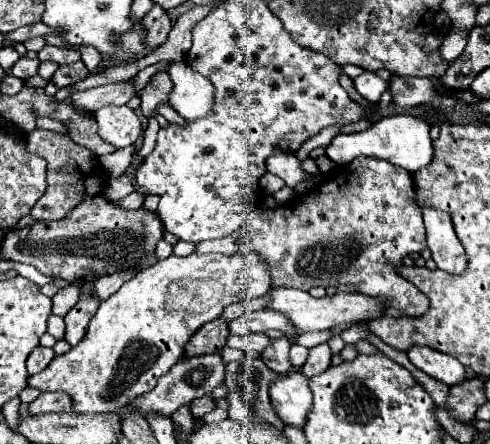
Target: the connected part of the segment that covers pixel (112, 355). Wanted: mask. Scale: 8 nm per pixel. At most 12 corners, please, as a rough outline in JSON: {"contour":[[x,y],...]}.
{"contour":[[253,250],[153,264],[29,378],[73,412],[153,390],[229,304],[271,286]]}

